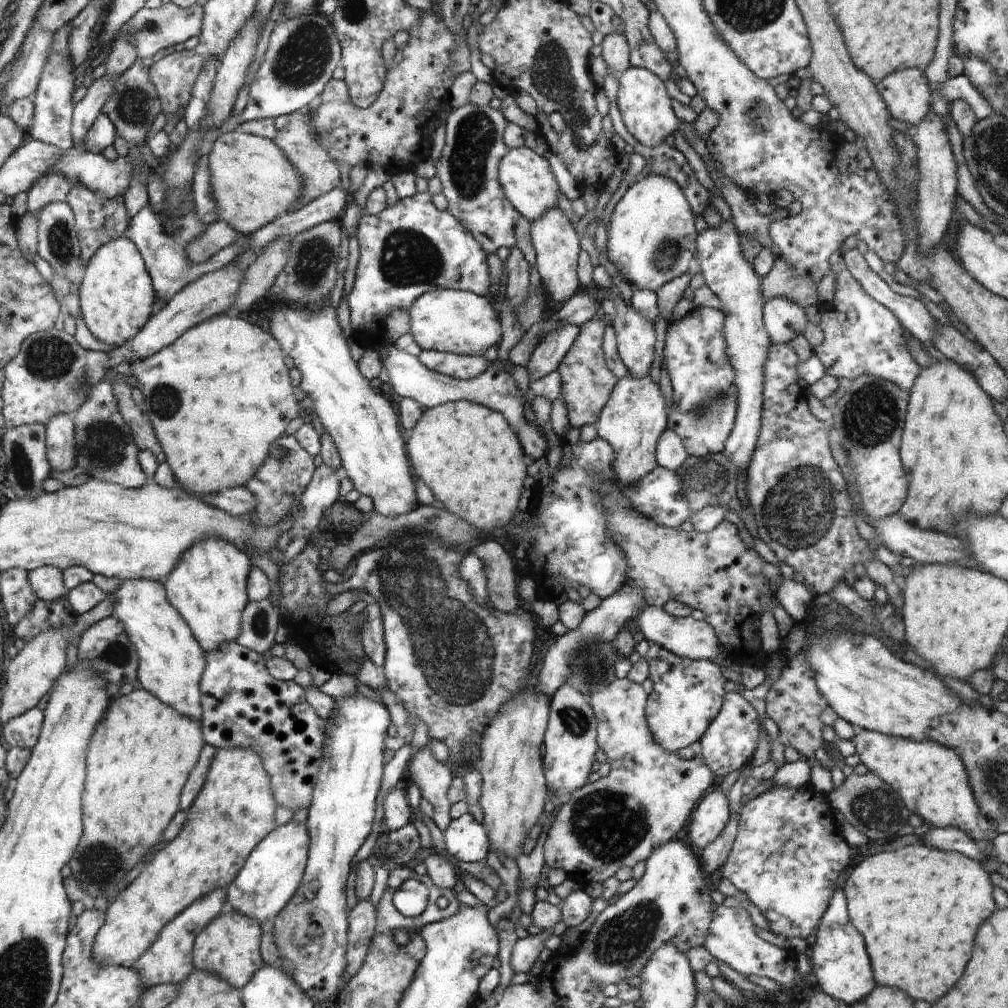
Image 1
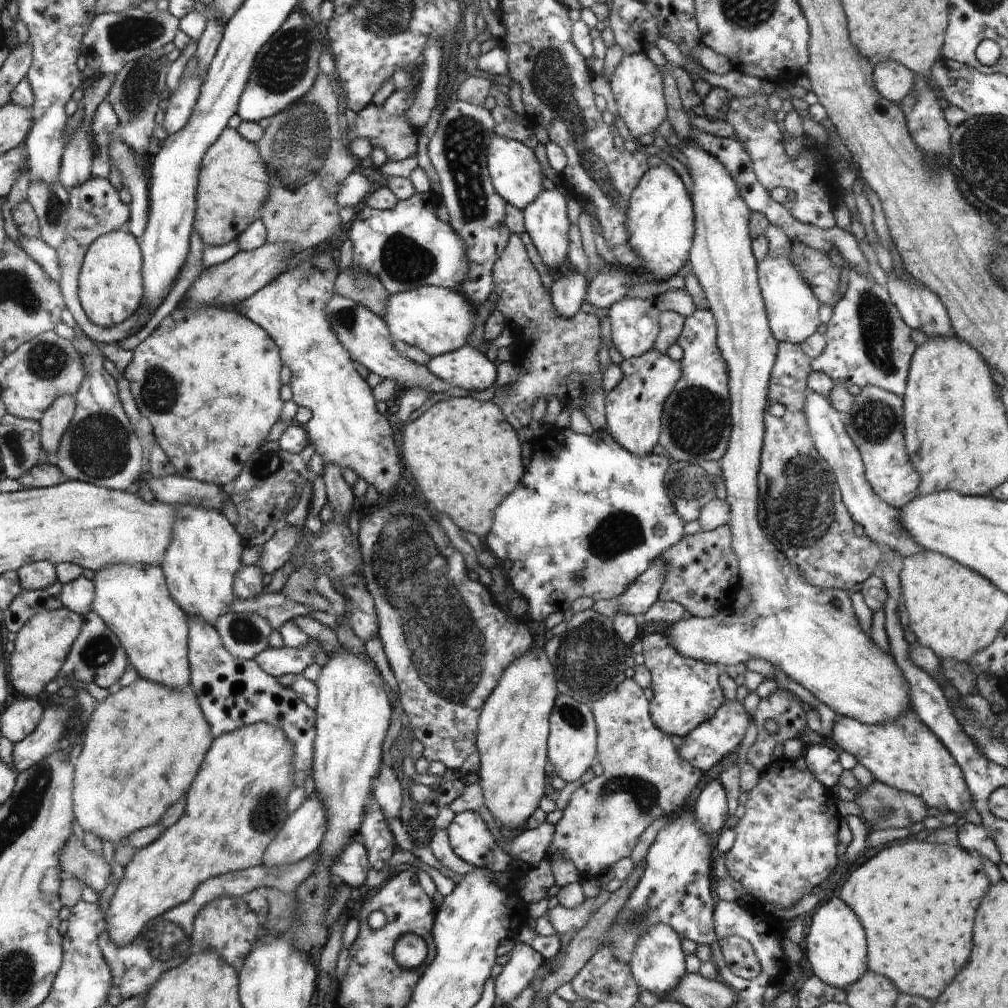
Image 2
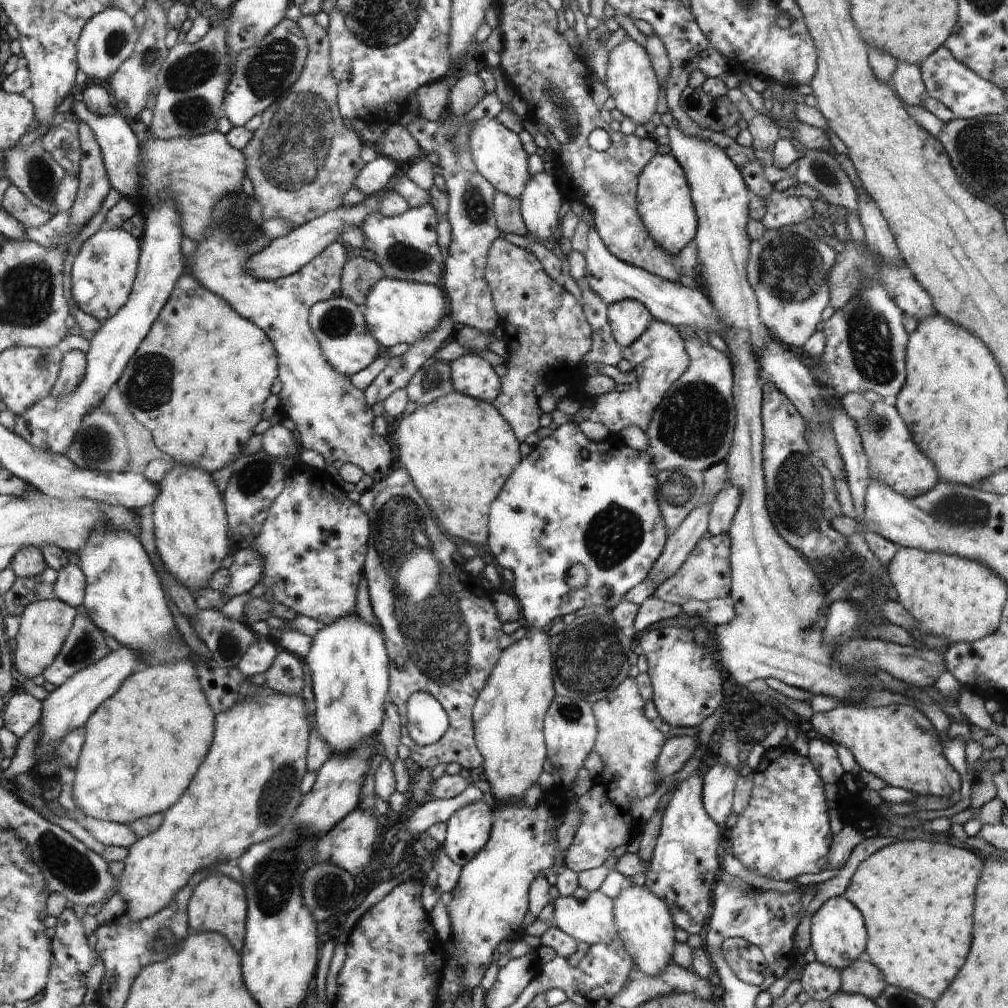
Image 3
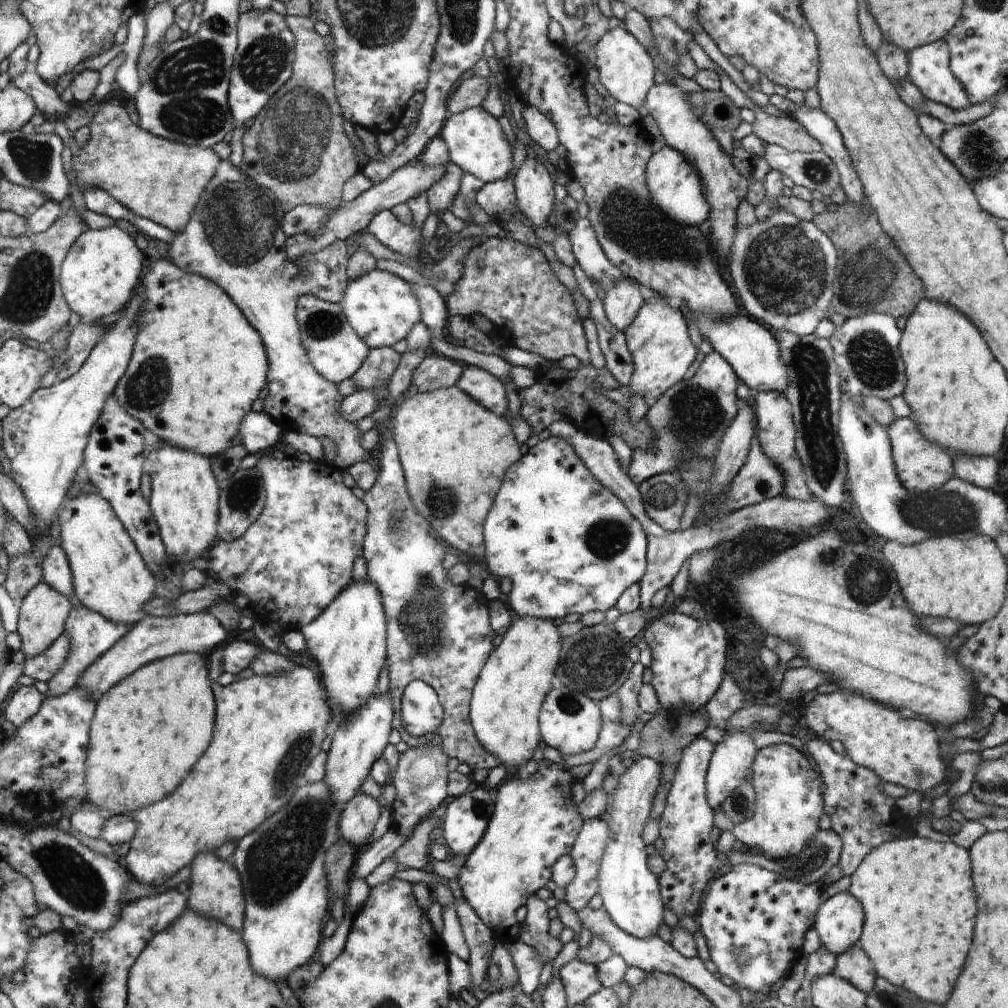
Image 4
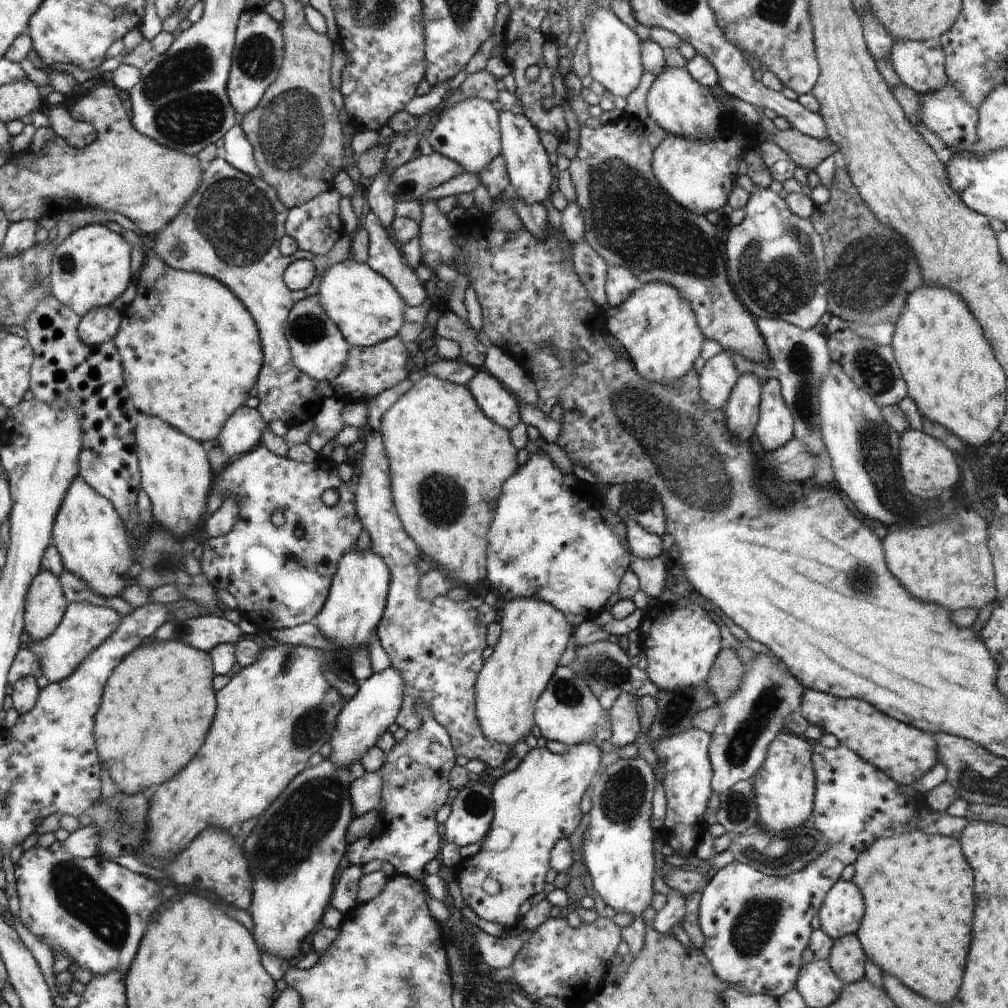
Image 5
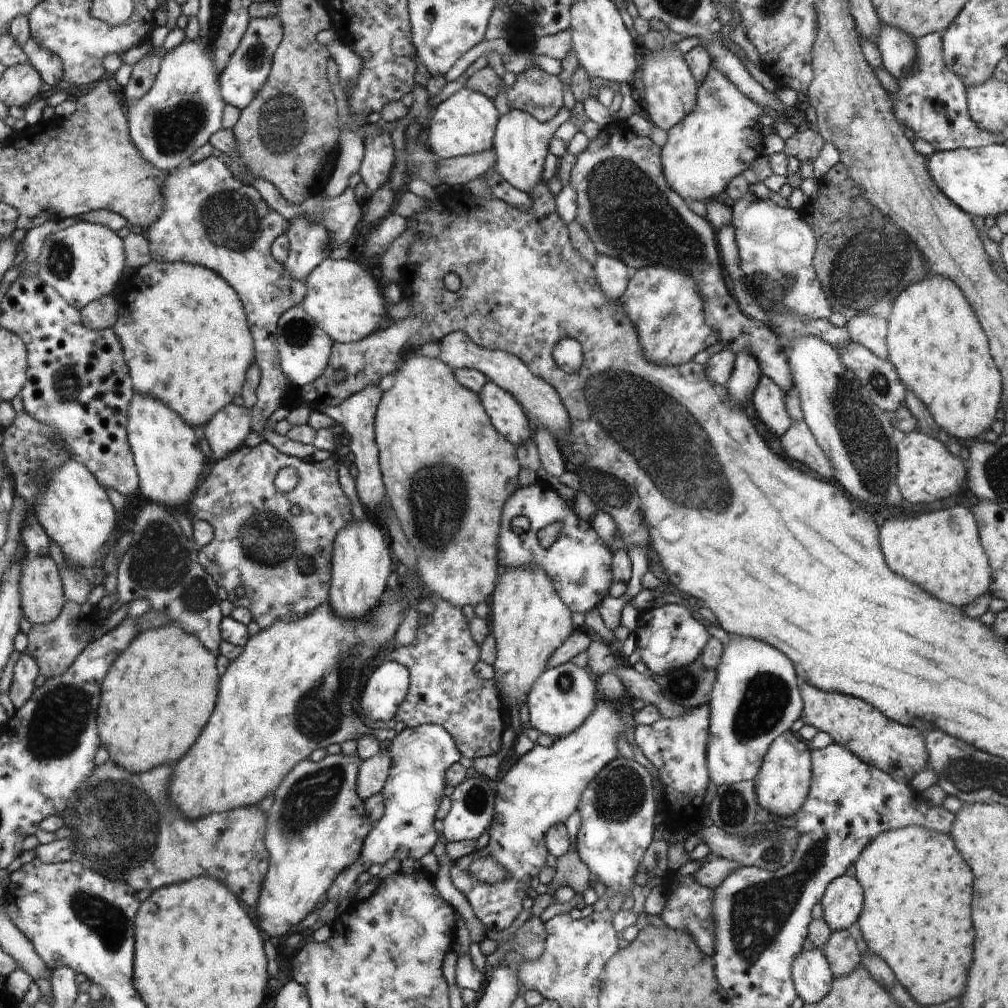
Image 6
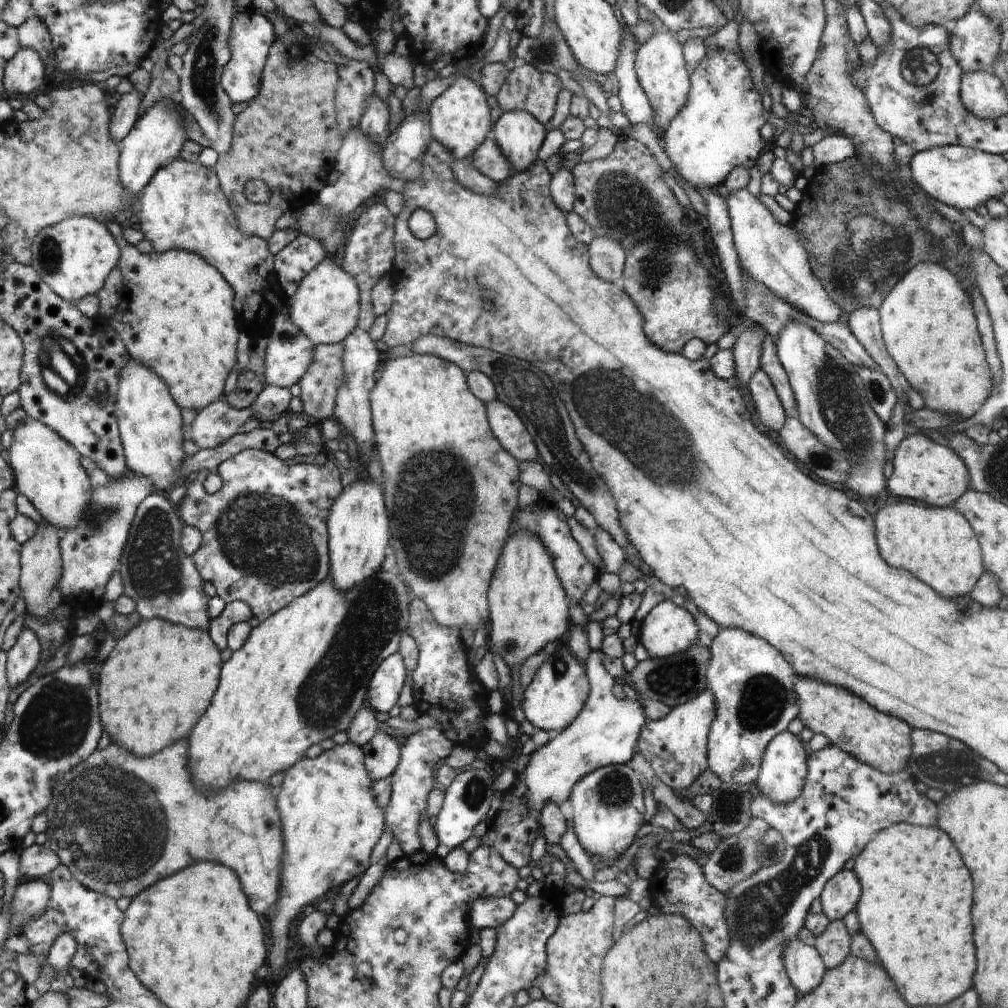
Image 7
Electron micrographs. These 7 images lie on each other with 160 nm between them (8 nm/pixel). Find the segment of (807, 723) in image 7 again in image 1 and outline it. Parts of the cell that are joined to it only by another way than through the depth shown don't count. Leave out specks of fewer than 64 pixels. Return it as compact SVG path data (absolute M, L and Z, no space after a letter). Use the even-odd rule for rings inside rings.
M856 729L852 741L856 746L856 753L868 770L896 792L911 814L921 816L923 822L931 828L960 828L977 843L981 840L991 843L995 839L995 830L976 804L958 752L930 740L918 742L864 729Z

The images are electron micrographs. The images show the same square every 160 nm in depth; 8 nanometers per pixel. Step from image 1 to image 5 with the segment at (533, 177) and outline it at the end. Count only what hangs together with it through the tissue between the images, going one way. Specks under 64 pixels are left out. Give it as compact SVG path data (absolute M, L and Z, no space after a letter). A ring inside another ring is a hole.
M463 99L458 104L446 107L423 135L436 153L443 154L457 162L464 171L478 176L488 163L500 154L500 129L498 111L491 102L484 99Z

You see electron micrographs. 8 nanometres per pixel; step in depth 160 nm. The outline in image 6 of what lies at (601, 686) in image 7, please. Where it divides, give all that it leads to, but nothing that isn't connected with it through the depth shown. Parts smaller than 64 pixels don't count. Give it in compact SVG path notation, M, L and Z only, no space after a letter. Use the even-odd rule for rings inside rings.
M600 696L596 704L597 708L586 724L570 735L556 739L550 747L535 744L528 752L521 753L506 775L496 782L497 815L490 827L488 845L463 860L456 860L449 870L452 884L466 897L486 931L510 932L510 928L518 924L518 916L526 912L526 900L530 900L530 880L533 876L542 876L542 872L550 868L549 828L568 820L568 816L580 807L580 794L619 754L616 738L624 734L618 707ZM485 857L505 868L507 875L503 881L488 884L478 881L469 871L468 864Z

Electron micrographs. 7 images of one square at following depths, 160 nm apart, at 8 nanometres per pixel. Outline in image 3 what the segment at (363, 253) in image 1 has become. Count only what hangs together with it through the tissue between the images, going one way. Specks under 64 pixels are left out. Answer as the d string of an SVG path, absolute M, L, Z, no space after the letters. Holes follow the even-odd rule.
M429 201L420 208L409 208L401 216L386 217L382 213L372 212L361 226L365 238L359 245L374 252L375 262L388 278L436 285L442 278L442 266L445 264L436 244L436 224L438 214Z

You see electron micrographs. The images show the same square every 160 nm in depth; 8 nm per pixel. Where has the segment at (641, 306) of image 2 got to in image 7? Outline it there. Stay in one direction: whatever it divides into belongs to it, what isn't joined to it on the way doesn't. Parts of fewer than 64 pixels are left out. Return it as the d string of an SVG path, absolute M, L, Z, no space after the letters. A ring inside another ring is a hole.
M594 237L588 246L589 264L602 280L619 283L625 267L626 252L620 243L608 237Z

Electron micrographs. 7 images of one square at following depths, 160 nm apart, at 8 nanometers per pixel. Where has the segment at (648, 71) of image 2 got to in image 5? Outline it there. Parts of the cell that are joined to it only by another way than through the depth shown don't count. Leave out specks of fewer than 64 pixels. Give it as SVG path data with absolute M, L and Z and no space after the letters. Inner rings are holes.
M598 2L590 9L587 24L587 55L590 63L589 80L597 80L604 86L608 97L630 96L644 74L640 62L640 38L629 25L617 17L612 10L605 10Z

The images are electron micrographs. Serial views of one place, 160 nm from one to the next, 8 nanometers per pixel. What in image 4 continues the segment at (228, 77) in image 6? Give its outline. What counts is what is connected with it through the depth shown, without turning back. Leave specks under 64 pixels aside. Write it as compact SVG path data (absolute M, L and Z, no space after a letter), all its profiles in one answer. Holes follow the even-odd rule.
M253 8L251 11L241 14L237 28L238 36L240 36L240 46L237 47L236 58L233 59L233 74L231 87L229 88L230 108L233 109L234 132L230 143L232 152L228 159L239 171L244 172L243 134L246 130L244 123L260 114L269 99L293 76L296 36L286 24L286 19L273 9L262 11Z

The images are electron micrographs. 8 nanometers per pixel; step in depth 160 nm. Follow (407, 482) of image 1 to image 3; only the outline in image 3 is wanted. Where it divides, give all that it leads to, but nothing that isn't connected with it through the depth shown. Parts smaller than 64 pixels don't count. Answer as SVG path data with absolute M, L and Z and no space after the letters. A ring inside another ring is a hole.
M230 192L230 195L224 196L222 200L218 200L217 204L214 204L210 230L208 230L206 238L202 242L198 242L195 254L189 258L192 275L210 292L222 296L242 318L258 325L258 328L261 328L262 332L265 332L266 336L269 336L269 340L273 342L274 348L278 352L278 382L280 381L282 385L278 394L280 402L277 412L281 419L290 419L296 425L296 435L301 449L320 453L327 464L334 460L356 464L365 474L370 475L374 482L386 479L386 476L391 474L392 450L390 450L390 444L386 442L386 438L374 436L374 430L372 430L374 414L366 404L365 392L358 390L350 382L348 376L336 372L330 366L322 354L317 336L314 336L314 332L310 330L310 324L308 324L308 314L314 304L340 298L340 294L342 294L340 292L340 272L343 272L342 266L347 264L346 260L348 260L346 248L342 246L341 240L335 241L294 274L272 281L256 280L246 270L246 264L254 254L262 252L270 244L272 244L272 240L266 236L266 232L262 232L262 228L257 224L248 199L242 192Z

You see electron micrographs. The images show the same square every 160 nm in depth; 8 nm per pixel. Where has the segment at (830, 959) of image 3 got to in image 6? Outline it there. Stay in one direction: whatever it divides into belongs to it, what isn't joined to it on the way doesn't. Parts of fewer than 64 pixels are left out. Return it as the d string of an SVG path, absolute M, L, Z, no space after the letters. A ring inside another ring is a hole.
M836 877L821 898L823 919L831 931L848 930L858 920L863 907L863 888L856 877Z

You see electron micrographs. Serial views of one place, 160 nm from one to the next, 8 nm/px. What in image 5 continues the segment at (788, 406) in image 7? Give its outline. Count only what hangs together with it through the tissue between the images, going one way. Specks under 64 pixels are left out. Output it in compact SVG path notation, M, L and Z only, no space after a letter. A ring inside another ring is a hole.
M625 114L615 122L592 128L592 140L578 139L576 158L567 168L576 191L576 203L585 222L586 242L607 262L608 266L624 267L643 283L663 282L673 285L693 309L697 324L705 338L714 339L729 354L738 353L748 360L770 363L765 350L765 339L760 336L754 318L736 300L726 276L726 264L718 250L714 225L704 215L697 215L679 205L657 182L653 173L653 154L643 135L643 122Z

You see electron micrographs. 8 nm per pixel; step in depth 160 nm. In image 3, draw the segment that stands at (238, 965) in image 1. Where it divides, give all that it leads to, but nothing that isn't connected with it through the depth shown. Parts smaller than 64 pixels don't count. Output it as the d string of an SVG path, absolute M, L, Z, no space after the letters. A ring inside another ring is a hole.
M215 873L200 882L191 893L187 916L190 933L203 931L220 932L228 938L230 945L240 954L244 948L246 936L246 898L243 886L221 873Z

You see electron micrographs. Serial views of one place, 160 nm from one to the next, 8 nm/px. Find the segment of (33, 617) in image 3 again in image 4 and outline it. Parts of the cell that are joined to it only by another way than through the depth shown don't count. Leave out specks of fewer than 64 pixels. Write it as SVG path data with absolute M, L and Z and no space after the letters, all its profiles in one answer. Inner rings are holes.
M38 583L19 603L20 618L17 632L20 635L21 651L26 659L35 658L49 650L50 646L66 632L66 622L73 608L69 597L65 597L46 583Z

